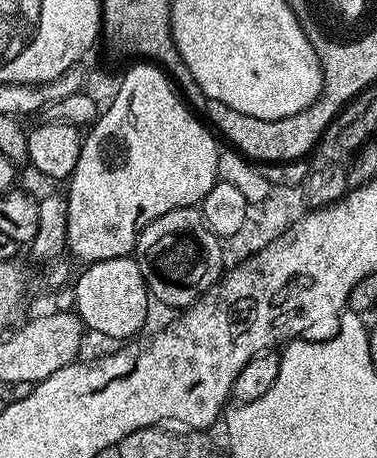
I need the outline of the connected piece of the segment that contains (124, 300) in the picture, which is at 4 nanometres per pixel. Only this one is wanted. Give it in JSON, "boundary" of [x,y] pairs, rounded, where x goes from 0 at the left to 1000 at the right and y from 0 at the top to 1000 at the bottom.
{"boundary":[[[355,561],[244,572],[223,590],[231,592],[202,611],[194,627],[194,677],[210,688],[223,714],[239,727],[244,721],[247,727],[276,729],[284,738],[355,740],[390,703],[390,659],[395,662],[395,635]]]}

